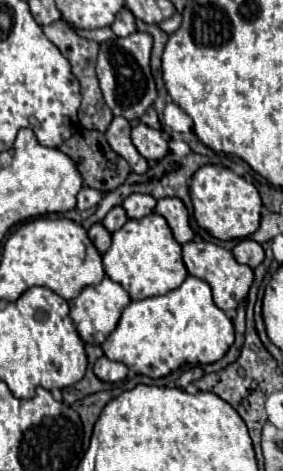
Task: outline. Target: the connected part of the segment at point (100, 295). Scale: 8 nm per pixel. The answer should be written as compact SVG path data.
M106 276L100 284L84 288L80 296L70 300L70 318L76 322L76 330L84 342L102 344L108 338L108 334L116 328L126 304L130 304L128 292L118 282L114 282Z

